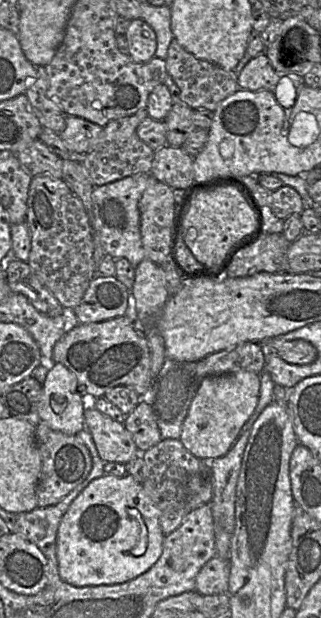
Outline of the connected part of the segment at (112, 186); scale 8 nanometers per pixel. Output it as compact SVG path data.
M134 174L123 179L95 186L92 199L93 233L99 238L106 254L114 259L125 258L135 268L146 259L140 232L139 201L148 184L150 174Z

